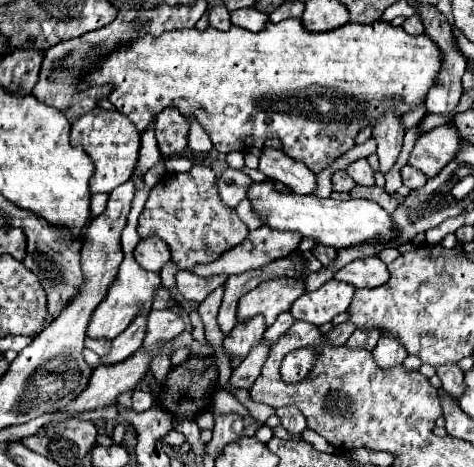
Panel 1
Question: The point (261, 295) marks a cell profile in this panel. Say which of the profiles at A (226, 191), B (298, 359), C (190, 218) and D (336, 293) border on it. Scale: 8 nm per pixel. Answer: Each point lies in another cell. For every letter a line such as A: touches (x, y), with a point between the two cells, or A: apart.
A: apart
B: apart
C: apart
D: touches (295, 300)

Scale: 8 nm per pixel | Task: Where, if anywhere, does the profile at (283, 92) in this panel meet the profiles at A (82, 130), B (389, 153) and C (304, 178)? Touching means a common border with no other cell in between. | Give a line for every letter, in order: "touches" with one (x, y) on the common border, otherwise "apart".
A: touches (129, 119)
B: touches (386, 112)
C: touches (299, 161)

